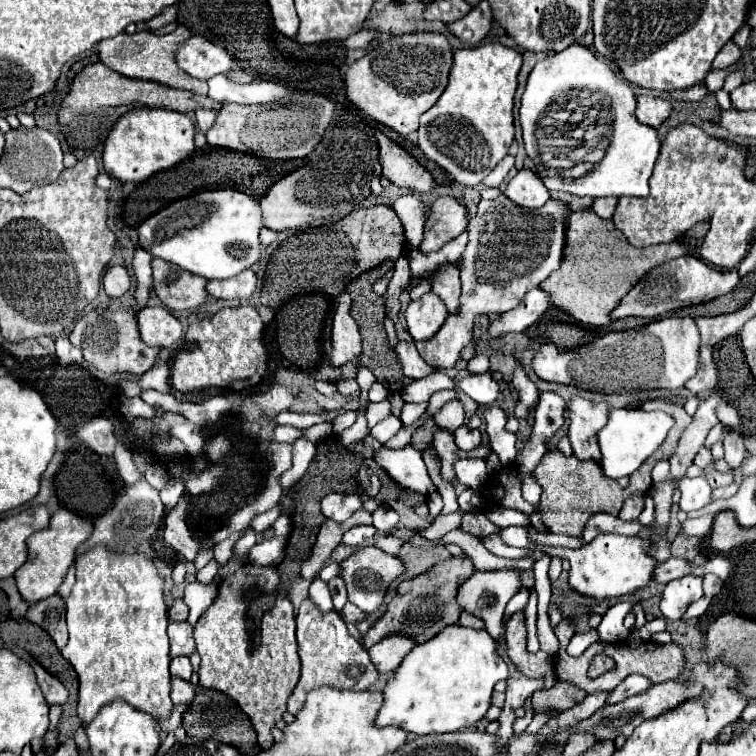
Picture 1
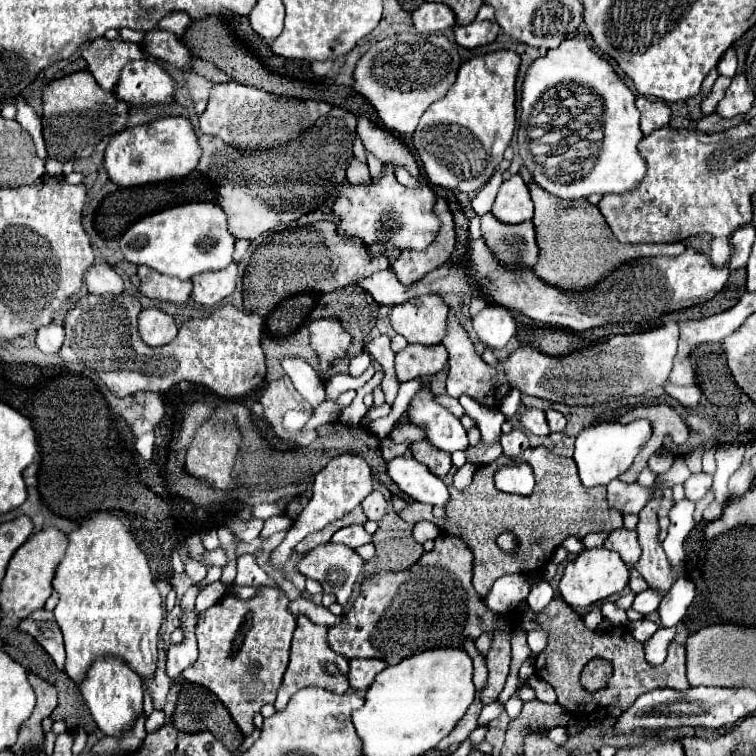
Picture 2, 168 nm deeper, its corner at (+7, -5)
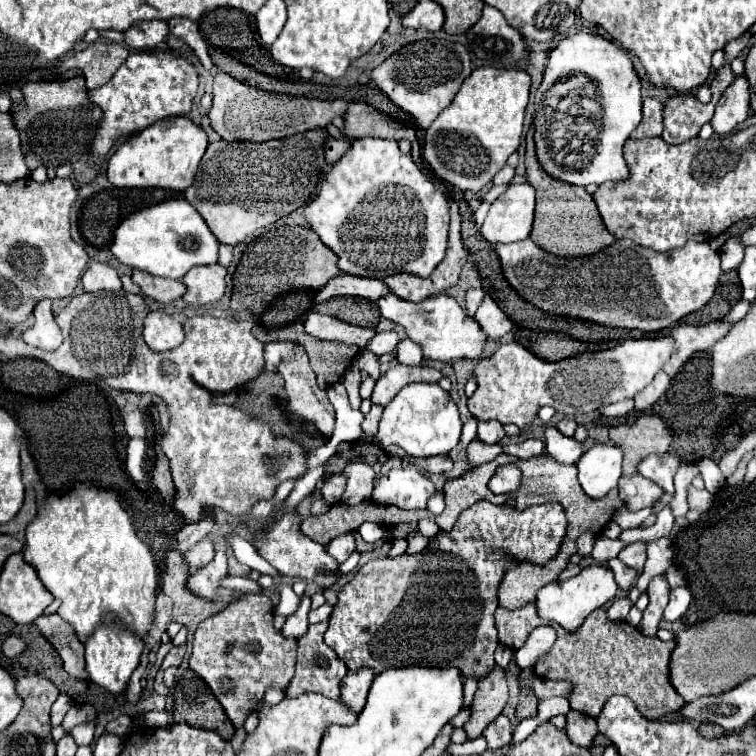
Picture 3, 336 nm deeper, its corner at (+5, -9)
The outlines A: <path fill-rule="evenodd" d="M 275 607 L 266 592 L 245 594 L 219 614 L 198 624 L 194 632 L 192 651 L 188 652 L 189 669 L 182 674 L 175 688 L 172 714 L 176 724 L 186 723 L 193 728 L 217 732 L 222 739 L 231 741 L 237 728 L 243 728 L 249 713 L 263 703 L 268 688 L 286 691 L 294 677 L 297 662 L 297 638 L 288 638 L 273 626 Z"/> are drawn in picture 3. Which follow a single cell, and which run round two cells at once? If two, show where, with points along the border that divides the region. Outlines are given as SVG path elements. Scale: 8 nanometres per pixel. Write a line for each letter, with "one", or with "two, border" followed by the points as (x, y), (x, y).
A: two, border (189, 669), (208, 686), (227, 715), (227, 718), (236, 728)

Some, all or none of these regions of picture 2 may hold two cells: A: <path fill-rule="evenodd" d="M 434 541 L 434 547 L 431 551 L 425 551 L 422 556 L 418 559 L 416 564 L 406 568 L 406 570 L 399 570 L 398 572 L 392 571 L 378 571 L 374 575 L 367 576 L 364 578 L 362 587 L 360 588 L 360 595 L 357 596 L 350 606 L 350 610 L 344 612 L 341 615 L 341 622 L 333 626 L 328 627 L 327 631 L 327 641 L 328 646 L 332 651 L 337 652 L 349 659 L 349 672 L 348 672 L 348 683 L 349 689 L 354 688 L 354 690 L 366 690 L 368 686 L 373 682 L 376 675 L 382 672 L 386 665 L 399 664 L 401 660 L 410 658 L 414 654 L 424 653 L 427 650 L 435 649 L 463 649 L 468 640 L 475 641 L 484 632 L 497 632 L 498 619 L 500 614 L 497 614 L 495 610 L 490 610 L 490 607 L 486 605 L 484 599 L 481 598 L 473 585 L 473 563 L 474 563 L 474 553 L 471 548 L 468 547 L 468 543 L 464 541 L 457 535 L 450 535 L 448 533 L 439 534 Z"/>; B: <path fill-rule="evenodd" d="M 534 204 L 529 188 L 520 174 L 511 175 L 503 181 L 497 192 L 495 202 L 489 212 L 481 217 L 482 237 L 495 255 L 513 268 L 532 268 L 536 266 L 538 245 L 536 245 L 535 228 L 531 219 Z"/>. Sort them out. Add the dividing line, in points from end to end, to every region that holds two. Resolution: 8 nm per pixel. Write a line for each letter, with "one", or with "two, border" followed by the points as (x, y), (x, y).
A: two, border (349, 659), (375, 657), (386, 664)
B: two, border (490, 211), (494, 217), (504, 224), (518, 224), (527, 219), (530, 220)

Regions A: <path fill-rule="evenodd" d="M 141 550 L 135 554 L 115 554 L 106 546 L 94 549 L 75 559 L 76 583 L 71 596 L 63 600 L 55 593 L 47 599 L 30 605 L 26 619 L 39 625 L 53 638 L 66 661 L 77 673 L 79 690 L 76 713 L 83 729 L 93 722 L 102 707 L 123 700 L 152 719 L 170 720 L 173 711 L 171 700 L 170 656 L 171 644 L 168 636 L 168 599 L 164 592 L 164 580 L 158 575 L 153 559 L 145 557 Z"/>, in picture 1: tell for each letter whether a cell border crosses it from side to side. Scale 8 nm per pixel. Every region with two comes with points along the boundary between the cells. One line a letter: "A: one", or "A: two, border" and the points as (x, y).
A: two, border (64, 600), (67, 641), (61, 650)

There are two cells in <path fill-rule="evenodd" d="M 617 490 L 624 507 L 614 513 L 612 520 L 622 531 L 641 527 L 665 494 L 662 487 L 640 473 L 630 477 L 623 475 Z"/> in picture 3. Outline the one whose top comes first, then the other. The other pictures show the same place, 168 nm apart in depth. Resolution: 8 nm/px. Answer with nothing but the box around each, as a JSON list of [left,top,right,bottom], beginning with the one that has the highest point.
[[617,473,665,512],[612,507,654,531]]

